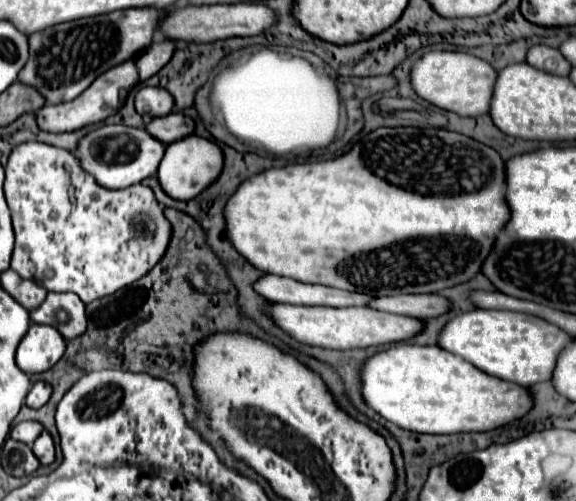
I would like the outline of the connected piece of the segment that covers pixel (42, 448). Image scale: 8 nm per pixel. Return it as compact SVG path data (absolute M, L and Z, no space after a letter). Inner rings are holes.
M43 431L39 439L33 443L33 453L41 461L41 465L51 465L55 461L55 445L47 431Z

